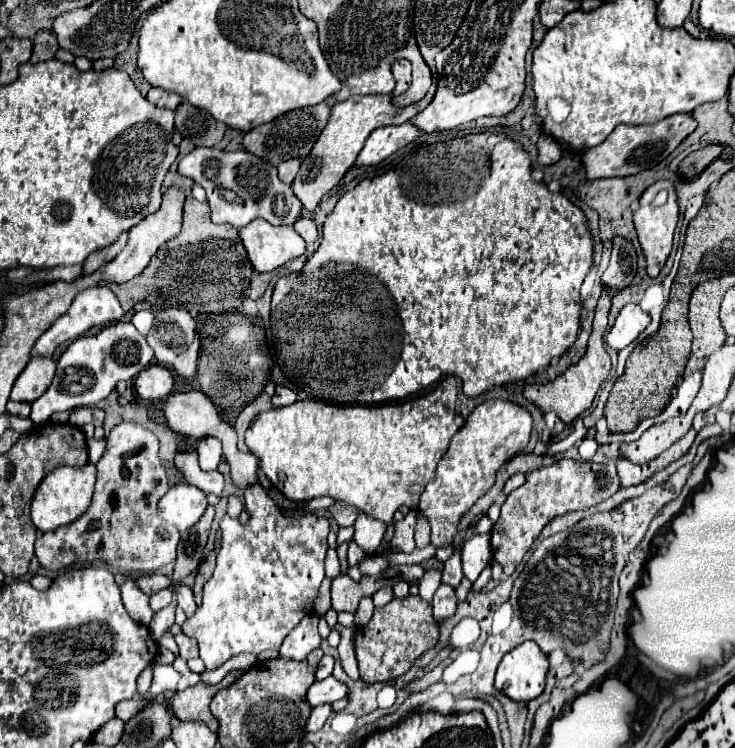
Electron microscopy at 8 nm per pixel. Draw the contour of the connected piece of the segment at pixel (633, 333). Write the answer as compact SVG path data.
M629 303L621 309L615 325L605 335L605 343L609 347L621 351L623 347L631 345L639 337L639 333L649 325L649 321L651 321L651 317L645 311L641 311L639 305Z

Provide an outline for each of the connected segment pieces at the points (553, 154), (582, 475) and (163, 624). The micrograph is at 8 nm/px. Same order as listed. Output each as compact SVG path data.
M545 133L539 135L537 149L539 149L539 163L541 165L553 165L563 157L563 147L553 137L549 137Z
M561 459L549 467L527 473L527 483L515 489L501 507L501 517L491 531L491 551L493 559L503 567L505 575L511 575L523 561L525 553L531 549L533 541L539 537L543 527L559 515L569 511L581 511L599 505L621 489L617 467L613 461L573 461Z
M170 604L156 612L149 625L151 638L158 644L161 635L175 623L176 606Z

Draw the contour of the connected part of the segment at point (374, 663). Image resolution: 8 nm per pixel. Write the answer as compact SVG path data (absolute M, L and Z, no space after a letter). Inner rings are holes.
M419 595L403 599L393 597L385 607L375 609L369 625L359 627L355 635L355 651L359 661L359 675L365 683L383 683L397 679L409 671L413 661L425 651L433 649L439 641L439 623L433 619L431 603Z

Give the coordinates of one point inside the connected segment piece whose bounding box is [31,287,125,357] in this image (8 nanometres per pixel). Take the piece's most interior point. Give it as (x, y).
(96, 307)

